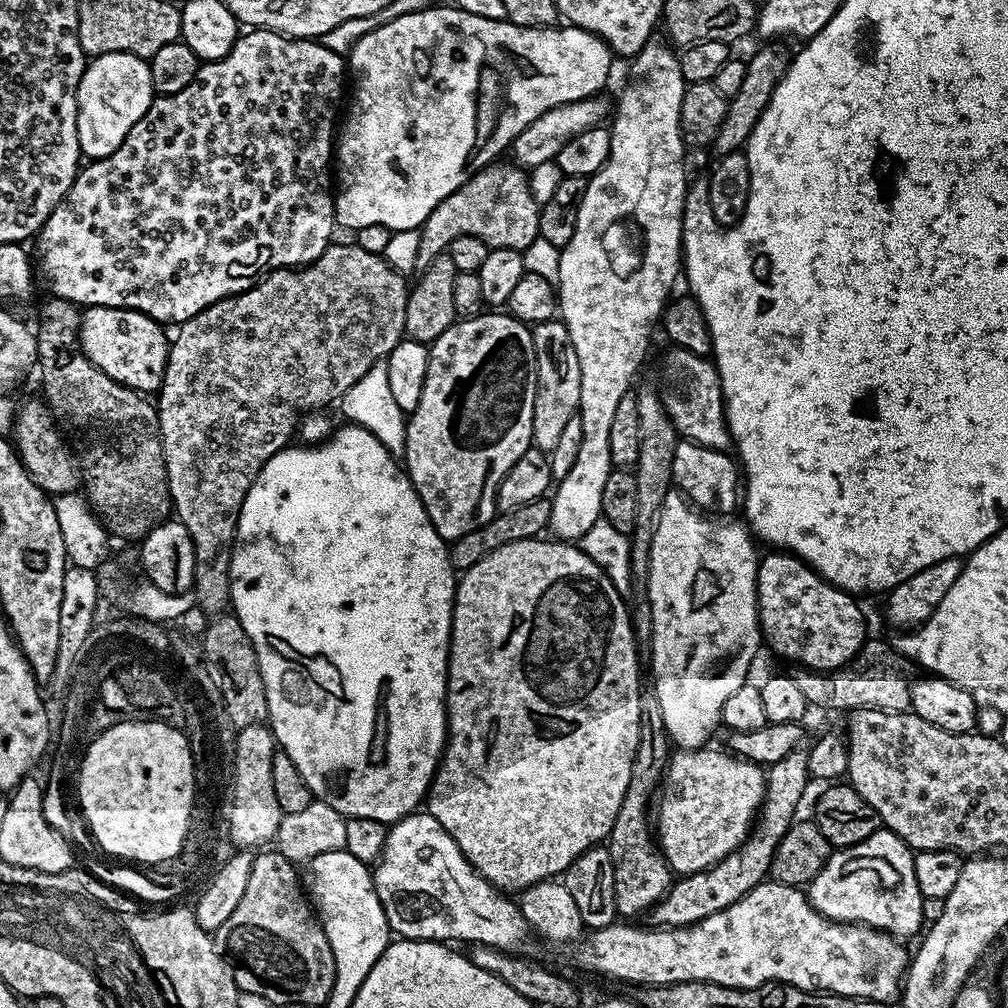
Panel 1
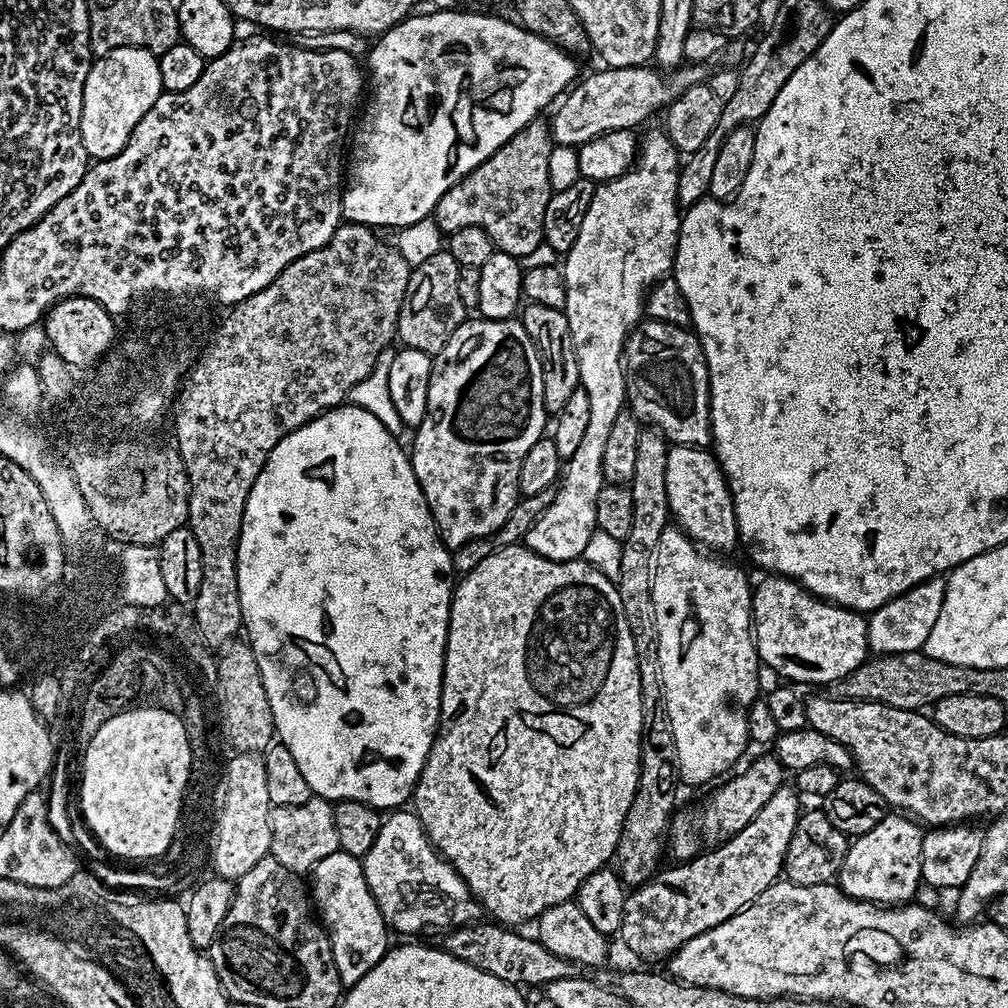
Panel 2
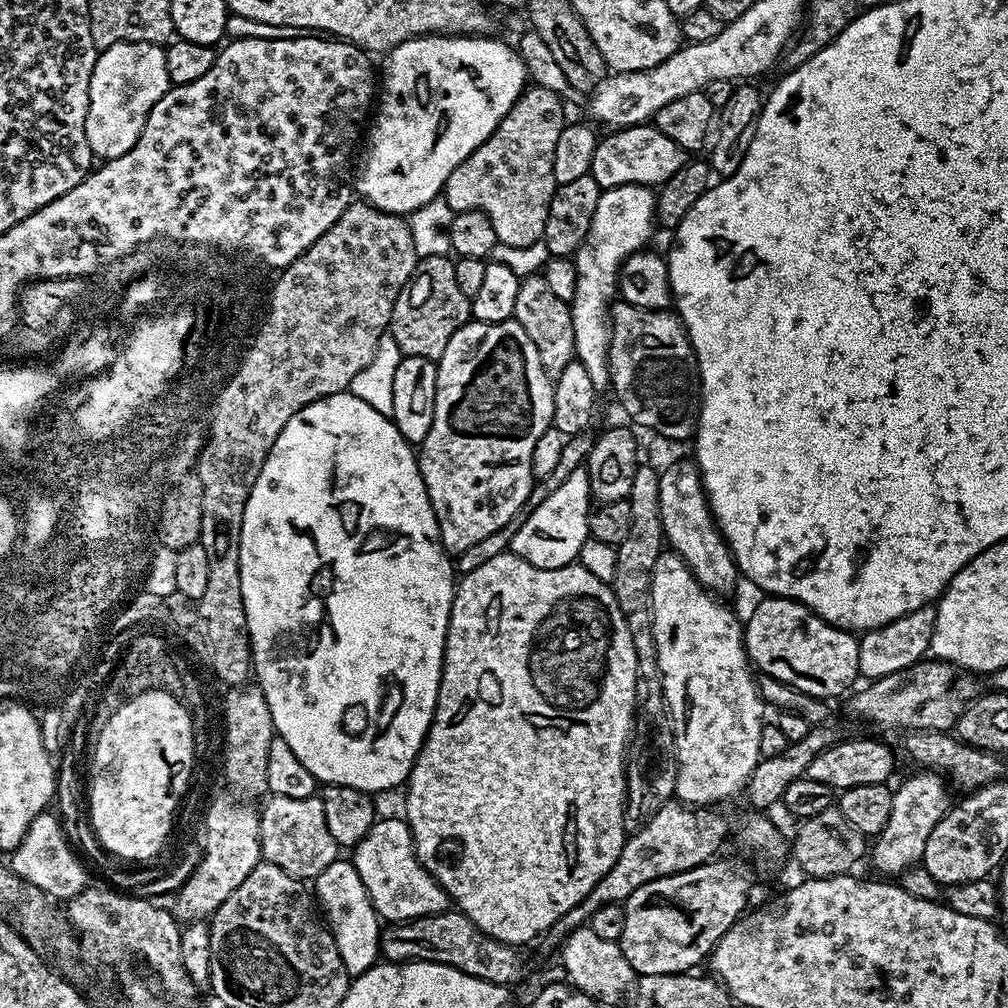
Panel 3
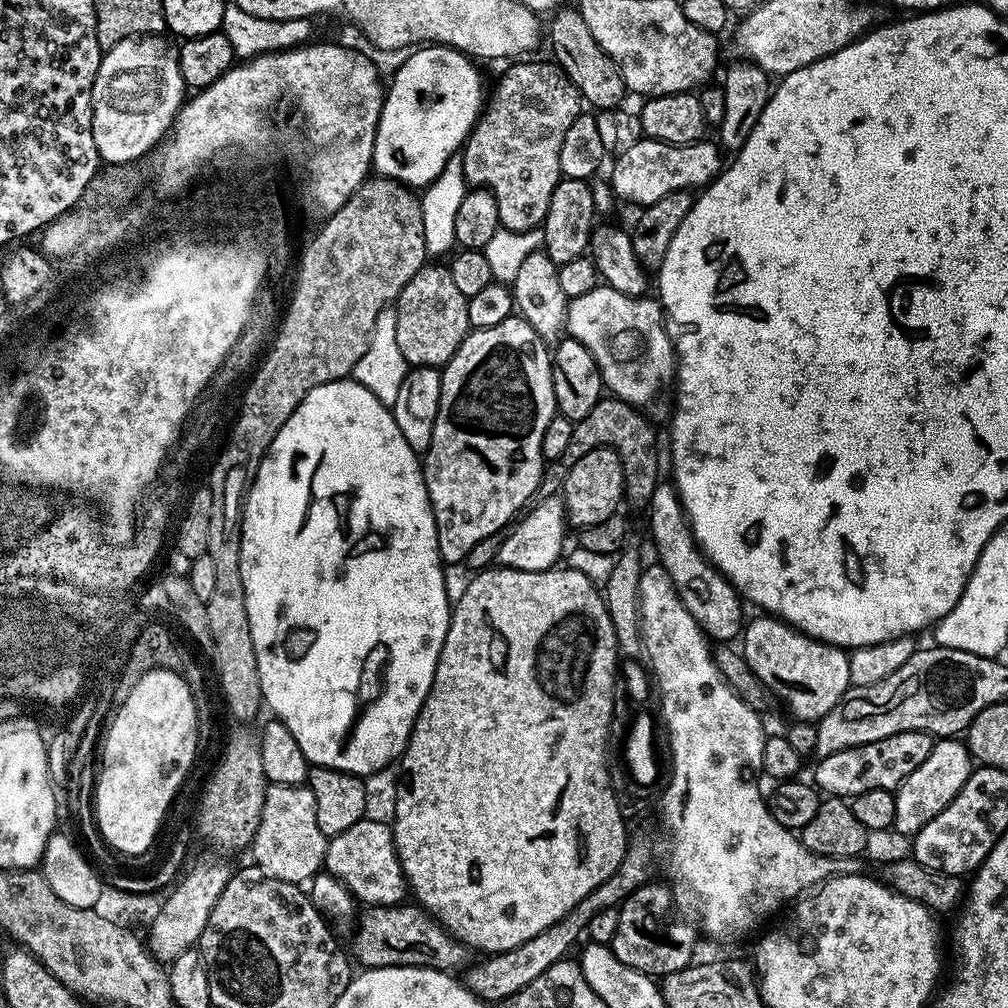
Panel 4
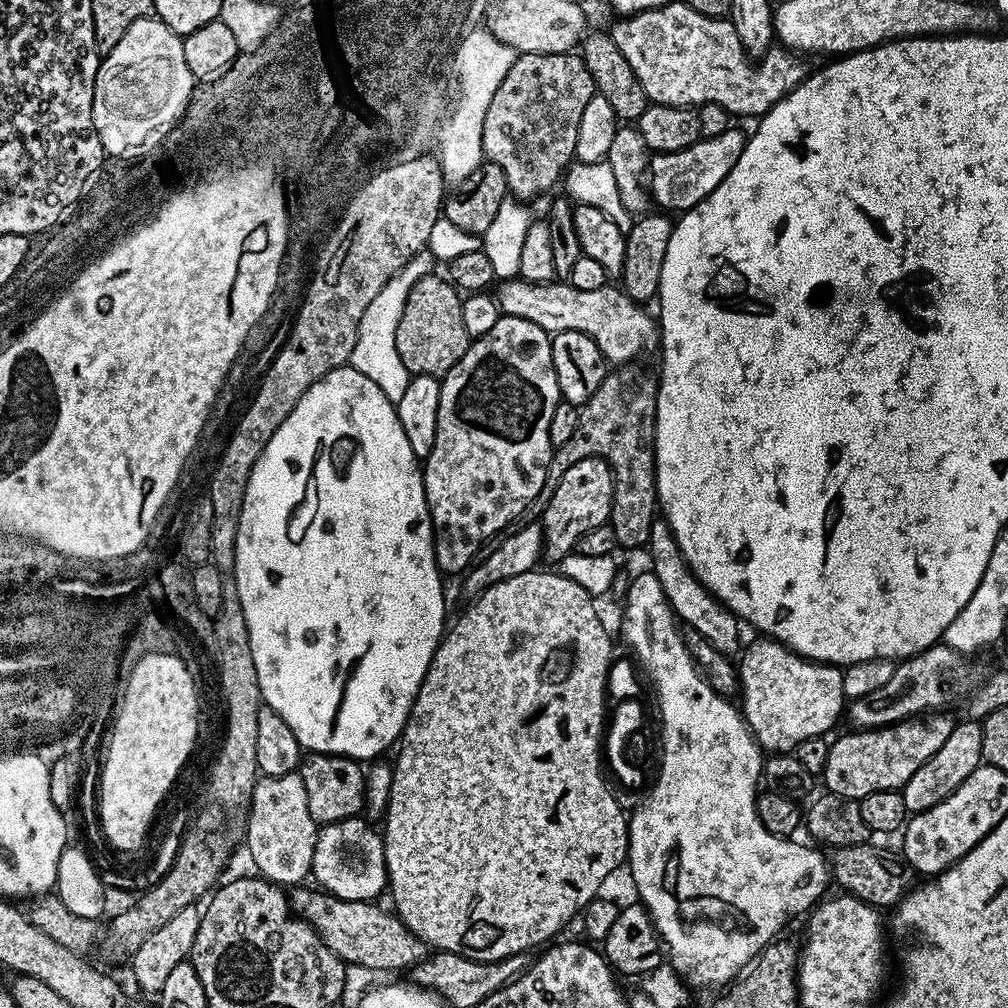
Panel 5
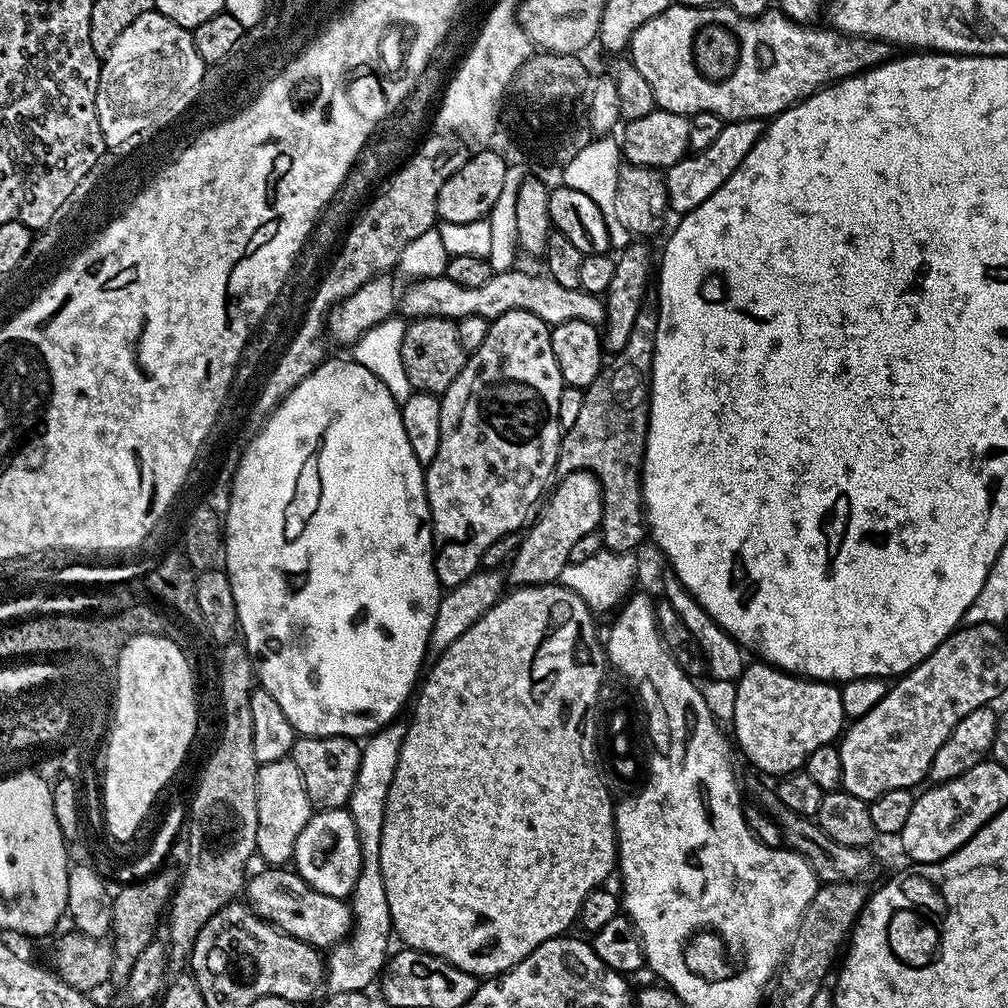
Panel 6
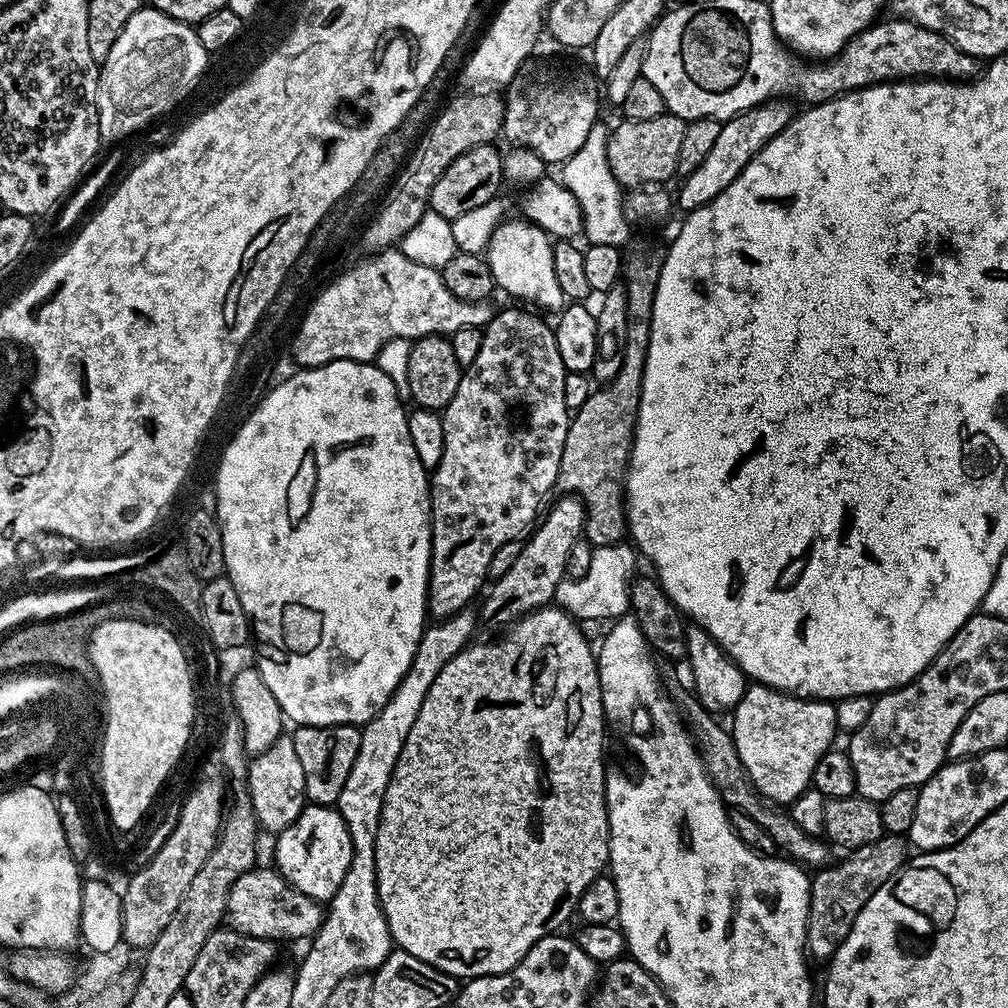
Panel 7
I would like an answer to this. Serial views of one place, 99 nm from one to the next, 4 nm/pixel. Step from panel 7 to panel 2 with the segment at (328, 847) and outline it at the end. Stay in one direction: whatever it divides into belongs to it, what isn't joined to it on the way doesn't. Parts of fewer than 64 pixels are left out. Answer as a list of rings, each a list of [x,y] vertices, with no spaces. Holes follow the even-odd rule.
[[[393,811],[378,830],[378,838],[374,838],[374,846],[370,846],[370,850],[362,857],[362,863],[366,886],[370,886],[370,894],[374,894],[374,902],[378,902],[384,923],[393,933],[424,932],[427,928],[448,930],[475,921],[479,917],[476,915],[481,915],[482,909],[476,903],[475,896],[469,892],[466,882],[456,873],[454,866],[433,848],[415,811]]]

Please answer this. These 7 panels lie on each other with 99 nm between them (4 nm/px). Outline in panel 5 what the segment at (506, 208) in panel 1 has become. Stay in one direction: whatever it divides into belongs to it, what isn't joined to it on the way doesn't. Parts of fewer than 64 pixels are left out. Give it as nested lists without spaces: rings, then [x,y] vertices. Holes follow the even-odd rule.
[[[575,51],[517,55],[502,86],[494,90],[486,122],[482,122],[484,159],[506,174],[508,191],[516,200],[529,202],[561,183],[576,154],[582,110],[594,95],[596,84],[583,55]]]

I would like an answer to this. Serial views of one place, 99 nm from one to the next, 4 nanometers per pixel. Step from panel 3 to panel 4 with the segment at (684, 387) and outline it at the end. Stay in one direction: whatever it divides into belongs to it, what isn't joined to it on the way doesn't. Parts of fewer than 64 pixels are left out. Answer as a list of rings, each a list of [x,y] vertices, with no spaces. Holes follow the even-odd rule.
[[[607,286],[578,294],[578,298],[568,302],[566,332],[590,350],[605,389],[615,399],[643,412],[649,420],[659,422],[667,421],[674,411],[678,361],[673,333],[668,333],[666,313],[659,299],[648,299],[647,295],[627,296]]]

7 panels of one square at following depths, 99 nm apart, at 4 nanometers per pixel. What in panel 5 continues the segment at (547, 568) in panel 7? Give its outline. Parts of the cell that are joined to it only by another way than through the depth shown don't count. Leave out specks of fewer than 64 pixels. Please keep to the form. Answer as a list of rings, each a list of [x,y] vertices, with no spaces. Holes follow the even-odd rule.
[[[591,456],[568,465],[566,474],[551,489],[552,497],[544,508],[544,551],[545,561],[558,562],[574,551],[581,532],[586,526],[607,524],[612,516],[612,501],[615,498],[612,468],[604,459]]]

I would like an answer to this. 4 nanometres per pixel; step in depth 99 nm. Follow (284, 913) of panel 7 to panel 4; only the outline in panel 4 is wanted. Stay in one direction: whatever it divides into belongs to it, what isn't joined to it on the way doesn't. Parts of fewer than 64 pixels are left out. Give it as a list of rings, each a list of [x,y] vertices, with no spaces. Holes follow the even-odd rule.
[[[415,902],[365,907],[359,913],[350,939],[351,955],[355,963],[364,964],[360,966],[365,969],[414,966],[456,974],[467,969],[470,963],[470,949],[462,941],[455,940],[430,913]]]

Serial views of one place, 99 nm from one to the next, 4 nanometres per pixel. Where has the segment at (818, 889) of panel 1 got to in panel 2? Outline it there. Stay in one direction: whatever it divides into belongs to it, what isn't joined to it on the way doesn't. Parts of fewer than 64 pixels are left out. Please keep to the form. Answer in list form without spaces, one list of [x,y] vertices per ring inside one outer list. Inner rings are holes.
[[[889,814],[874,826],[866,834],[855,837],[849,843],[848,853],[840,867],[838,887],[848,896],[856,900],[869,900],[872,904],[885,906],[903,906],[913,899],[916,887],[921,887],[922,877],[920,874],[920,855],[922,854],[922,842],[924,832],[921,825],[915,819],[904,814]]]

